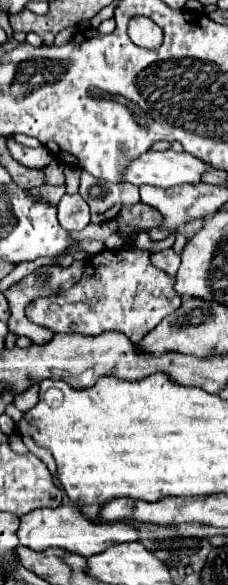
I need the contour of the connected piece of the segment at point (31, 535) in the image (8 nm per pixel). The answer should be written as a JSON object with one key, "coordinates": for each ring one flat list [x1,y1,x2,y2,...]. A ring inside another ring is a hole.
{"coordinates":[[74,503,58,505,56,509,46,507,46,509,30,511,28,515,22,517,22,523,18,529,18,539,20,539,20,545,26,545,34,551,44,551,48,547,60,547,60,549,66,549,66,551,72,551,72,553,78,553,84,557,96,555,98,551,106,551,108,547,118,545,118,543,140,541,138,529,134,525,124,523,124,521,118,521,118,523,98,521,98,523,94,523]]}

